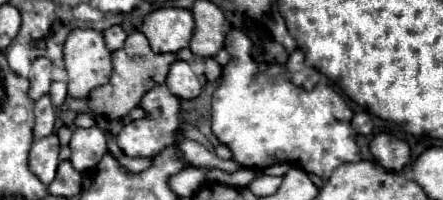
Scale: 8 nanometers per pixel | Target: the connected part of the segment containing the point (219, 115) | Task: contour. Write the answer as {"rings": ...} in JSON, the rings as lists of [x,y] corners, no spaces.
{"rings":[[[232,29],[226,40],[224,48],[230,54],[230,63],[223,68],[221,82],[212,96],[211,129],[220,143],[226,143],[232,149],[234,161],[246,169],[264,169],[278,161],[290,161],[306,173],[318,175],[322,181],[326,181],[342,163],[360,161],[356,133],[350,125],[354,113],[330,85],[320,83],[312,91],[296,87],[284,77],[284,69],[280,65],[258,65],[252,59],[252,43],[242,31]]]}

